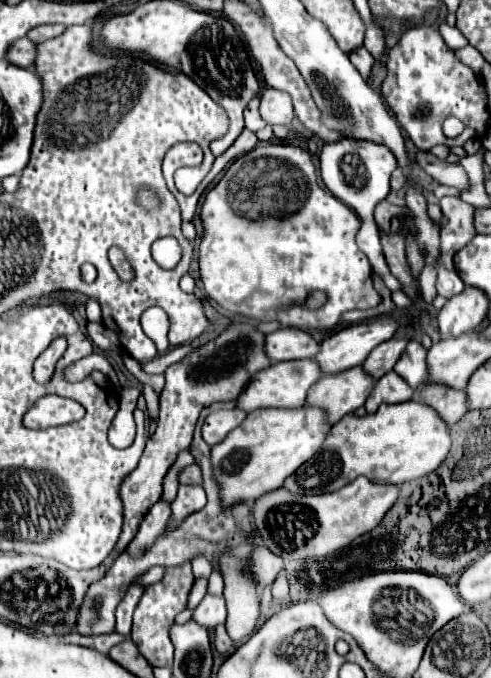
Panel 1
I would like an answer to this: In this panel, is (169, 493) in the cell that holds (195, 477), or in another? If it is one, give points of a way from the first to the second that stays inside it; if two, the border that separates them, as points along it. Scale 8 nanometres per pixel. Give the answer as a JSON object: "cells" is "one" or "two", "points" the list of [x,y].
{"cells":"two","points":[[180,484],[178,480],[178,474],[185,467],[187,467],[187,465],[194,464]]}

